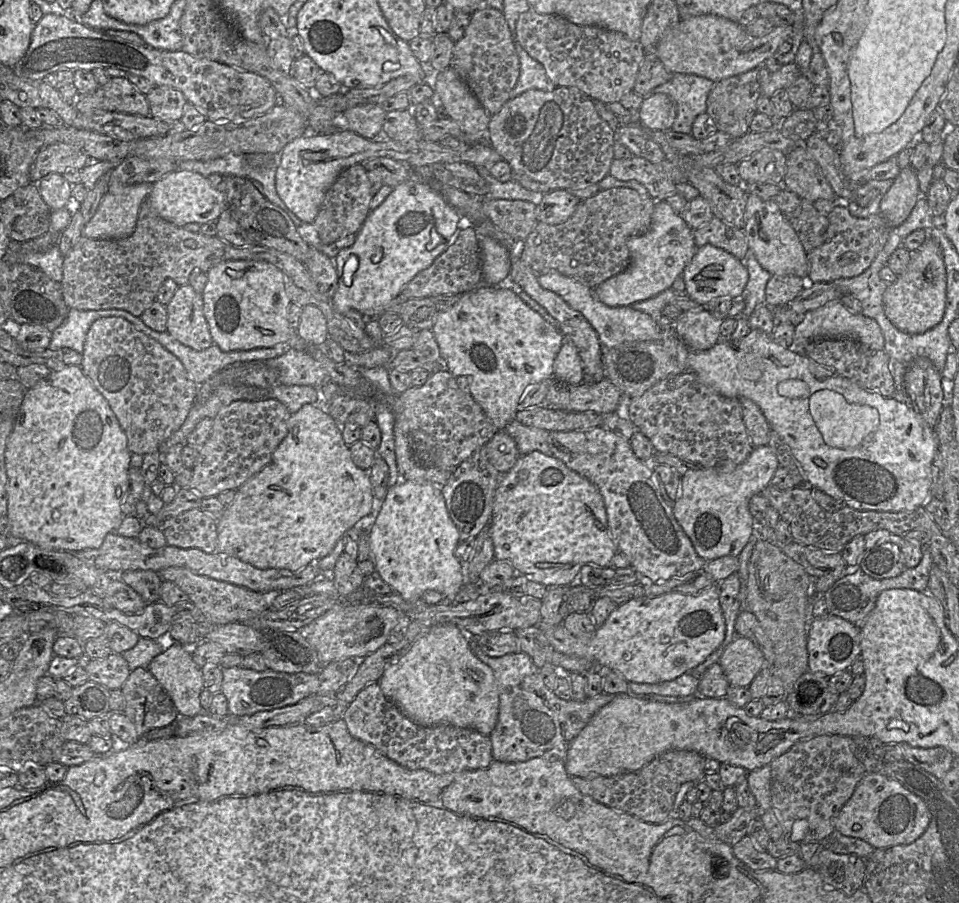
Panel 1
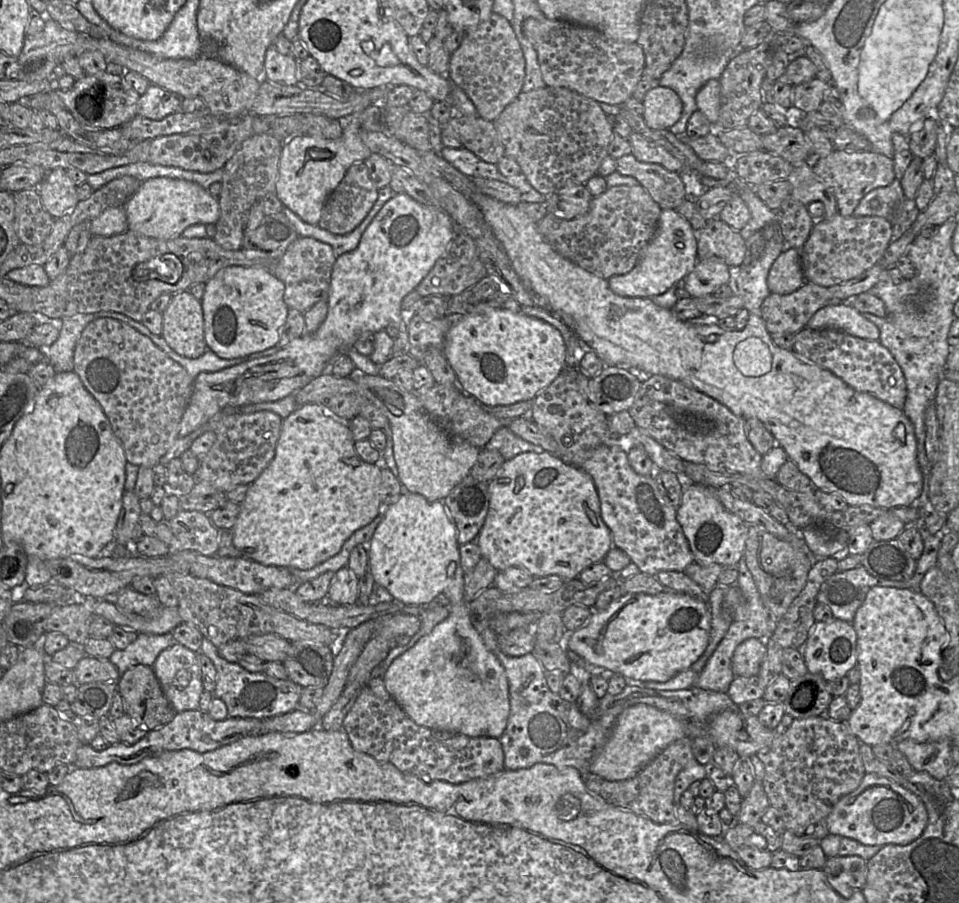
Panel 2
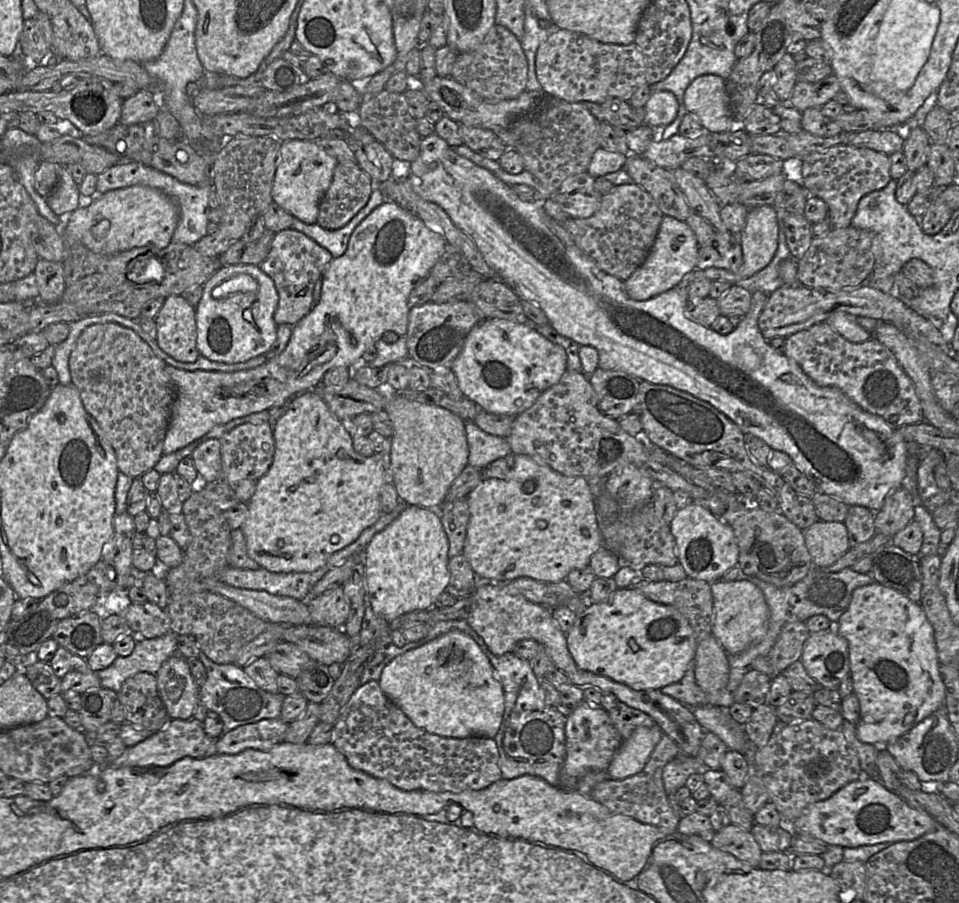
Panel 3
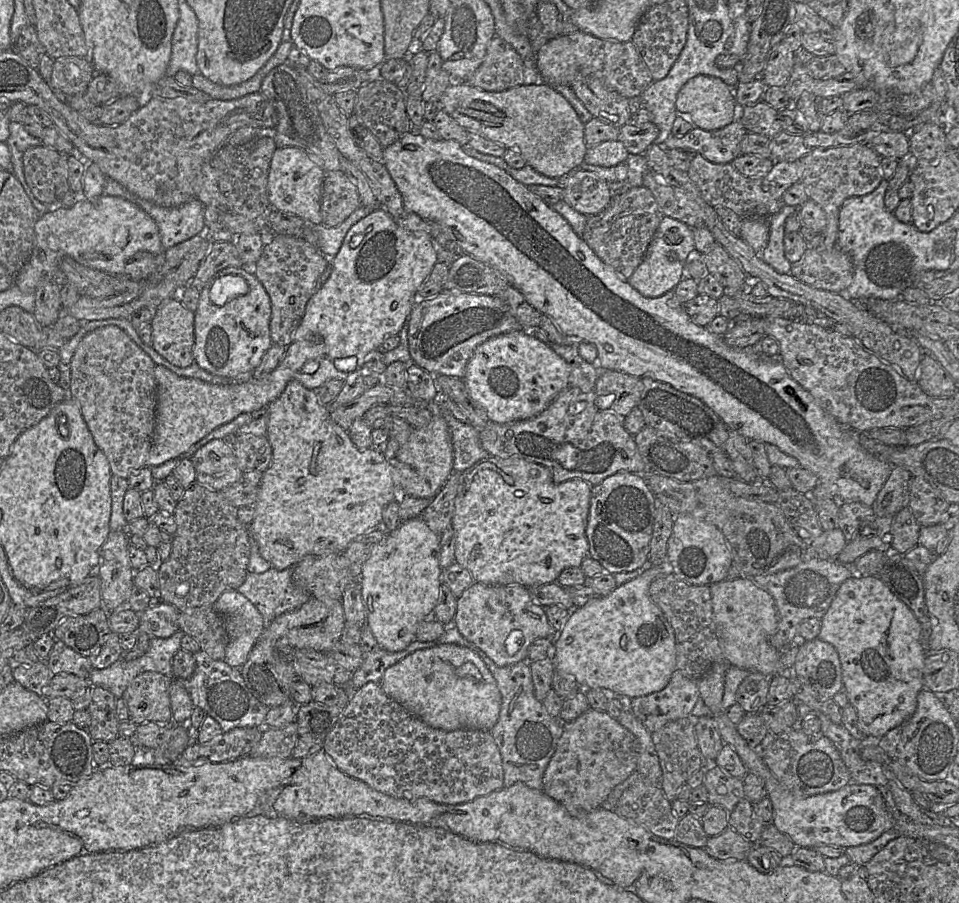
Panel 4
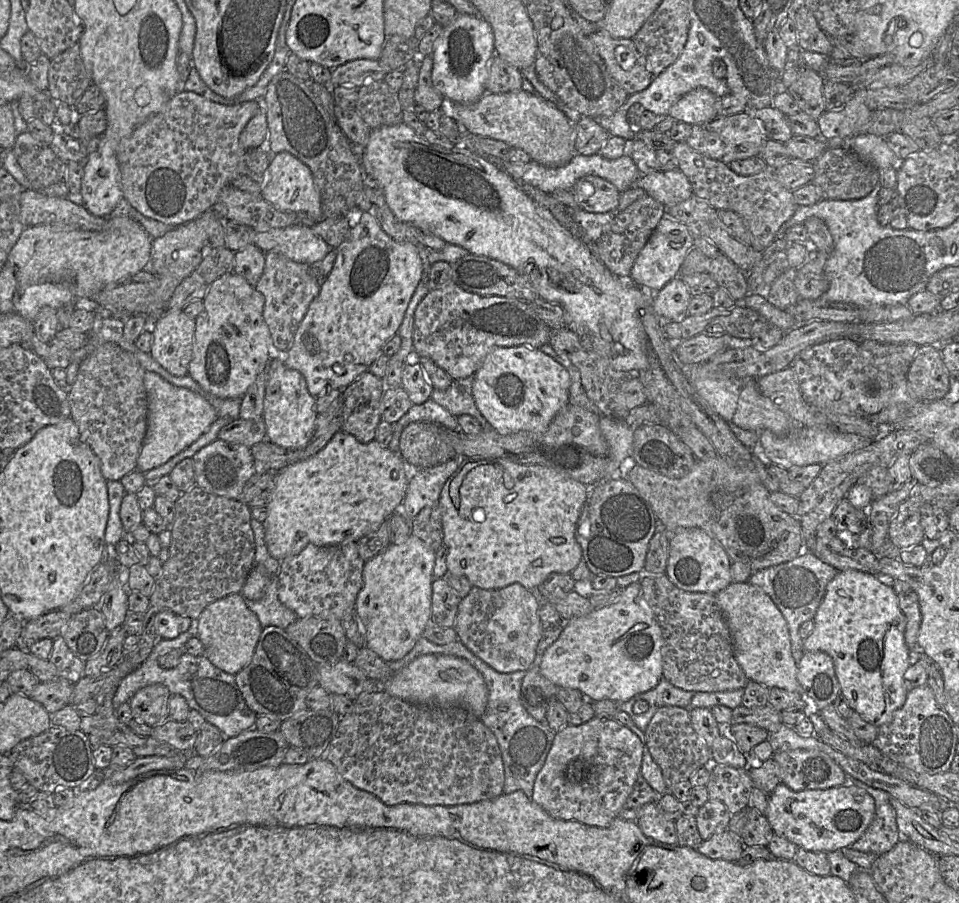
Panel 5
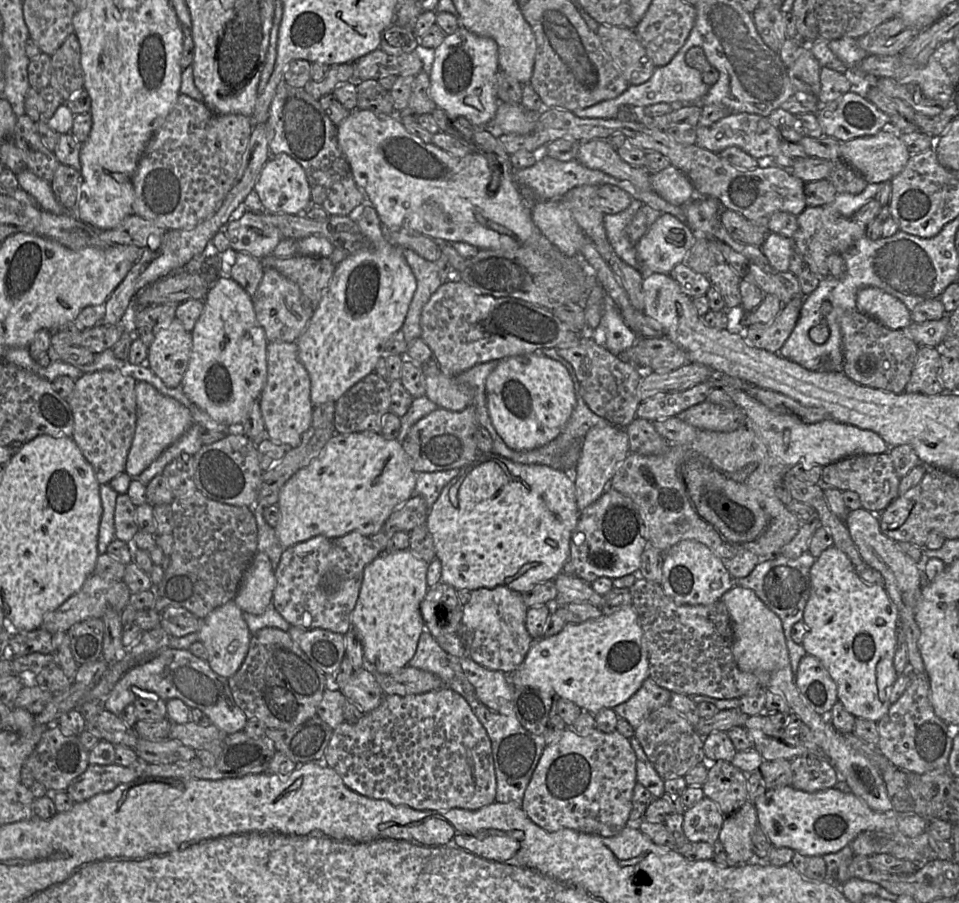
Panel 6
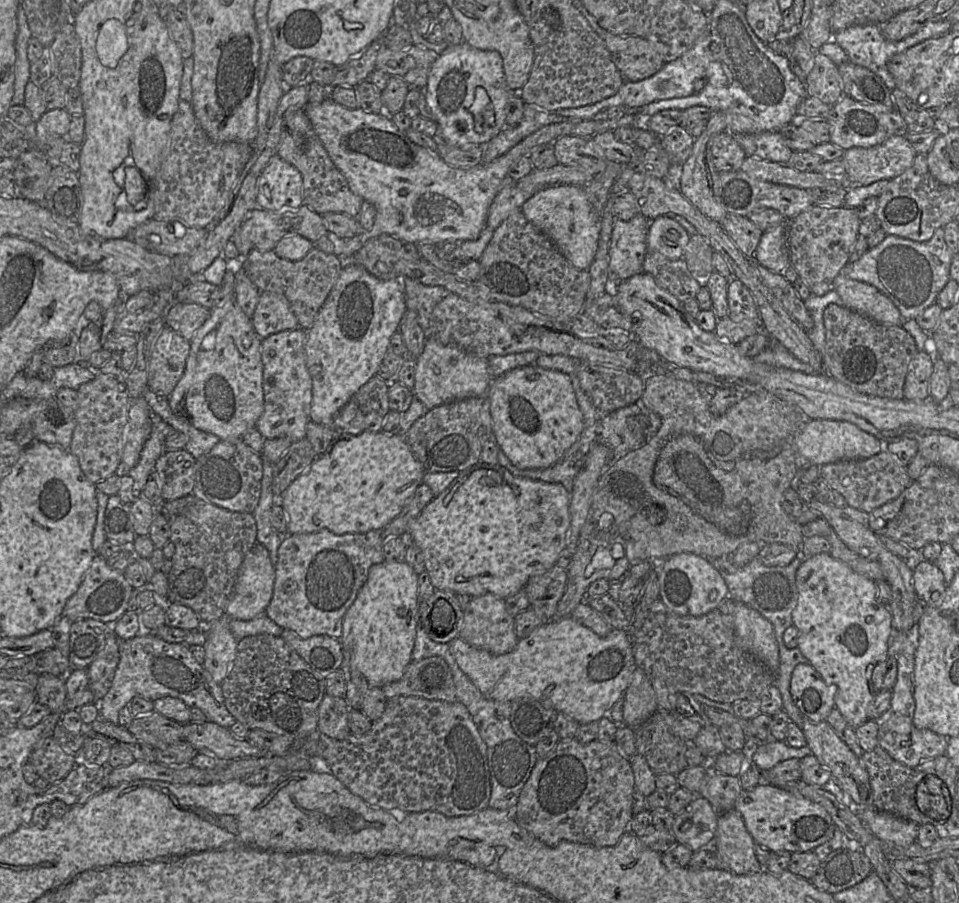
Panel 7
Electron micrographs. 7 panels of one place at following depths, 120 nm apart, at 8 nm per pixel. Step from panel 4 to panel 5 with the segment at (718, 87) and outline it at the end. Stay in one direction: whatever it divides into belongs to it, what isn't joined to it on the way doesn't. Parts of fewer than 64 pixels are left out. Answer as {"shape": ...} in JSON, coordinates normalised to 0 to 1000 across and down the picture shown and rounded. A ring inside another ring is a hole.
{"shape":[[[726,97],[713,104],[698,121],[697,127],[719,138],[738,136],[749,130],[749,107],[736,97]]]}

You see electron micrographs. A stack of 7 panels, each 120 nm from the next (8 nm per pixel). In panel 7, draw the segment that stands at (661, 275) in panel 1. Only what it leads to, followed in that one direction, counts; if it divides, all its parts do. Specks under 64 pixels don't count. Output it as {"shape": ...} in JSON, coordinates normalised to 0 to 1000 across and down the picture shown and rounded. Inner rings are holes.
{"shape":[[[688,238],[679,244],[675,257],[675,275],[685,278],[700,288],[712,286],[718,268],[717,257],[698,238]]]}

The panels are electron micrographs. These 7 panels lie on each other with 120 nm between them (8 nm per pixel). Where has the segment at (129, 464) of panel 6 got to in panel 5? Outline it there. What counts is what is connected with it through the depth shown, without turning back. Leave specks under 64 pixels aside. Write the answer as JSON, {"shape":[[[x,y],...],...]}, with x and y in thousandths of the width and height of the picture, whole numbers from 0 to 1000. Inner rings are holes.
{"shape":[[[160,411],[150,413],[153,477],[143,508],[143,520],[152,524],[170,515],[204,488],[227,463],[224,452],[209,436],[178,425]]]}

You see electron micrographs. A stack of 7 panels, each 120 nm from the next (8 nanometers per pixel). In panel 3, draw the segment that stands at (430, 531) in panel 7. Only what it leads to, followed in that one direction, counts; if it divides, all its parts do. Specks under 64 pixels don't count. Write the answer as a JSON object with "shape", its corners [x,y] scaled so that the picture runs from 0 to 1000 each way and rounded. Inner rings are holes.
{"shape":[[[532,502],[520,507],[502,520],[501,533],[486,549],[489,561],[489,578],[482,614],[490,623],[494,635],[503,645],[532,645],[541,639],[552,639],[567,646],[578,646],[590,641],[597,630],[609,630],[616,616],[629,606],[629,595],[620,567],[620,556],[616,534],[606,527],[589,527],[578,522],[568,512],[546,503]]]}

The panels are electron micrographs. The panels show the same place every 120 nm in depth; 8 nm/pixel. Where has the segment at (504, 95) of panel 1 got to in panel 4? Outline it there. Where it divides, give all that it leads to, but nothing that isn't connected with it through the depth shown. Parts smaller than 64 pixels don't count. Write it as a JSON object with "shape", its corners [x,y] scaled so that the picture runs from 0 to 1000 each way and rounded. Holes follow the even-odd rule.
{"shape":[[[516,39],[501,73],[484,92],[510,102],[522,102],[545,93],[546,70],[539,56]]]}

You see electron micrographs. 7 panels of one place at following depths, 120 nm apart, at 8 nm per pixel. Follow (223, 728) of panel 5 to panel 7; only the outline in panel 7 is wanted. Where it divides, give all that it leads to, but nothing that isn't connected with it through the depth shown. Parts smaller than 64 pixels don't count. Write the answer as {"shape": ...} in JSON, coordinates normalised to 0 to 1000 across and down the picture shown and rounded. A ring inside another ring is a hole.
{"shape":[[[212,697],[203,698],[193,712],[176,712],[156,701],[147,701],[137,708],[125,709],[125,730],[111,770],[100,776],[103,795],[117,802],[124,802],[124,790],[140,773],[162,776],[173,771],[190,775],[197,784],[209,785],[216,798],[234,806],[242,805],[246,797],[237,786],[230,759],[206,734],[198,721],[198,715],[213,715],[216,701]]]}

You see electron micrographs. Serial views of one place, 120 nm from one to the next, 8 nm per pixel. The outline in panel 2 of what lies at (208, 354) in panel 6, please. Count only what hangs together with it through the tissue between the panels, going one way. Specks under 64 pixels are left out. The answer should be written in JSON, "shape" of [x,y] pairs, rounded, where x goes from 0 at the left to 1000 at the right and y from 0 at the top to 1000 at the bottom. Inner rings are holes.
{"shape":[[[239,295],[228,299],[214,315],[214,321],[210,330],[213,374],[216,385],[229,396],[244,398],[288,383],[292,373],[292,363],[296,360],[302,343],[295,330],[295,312],[279,298]]]}

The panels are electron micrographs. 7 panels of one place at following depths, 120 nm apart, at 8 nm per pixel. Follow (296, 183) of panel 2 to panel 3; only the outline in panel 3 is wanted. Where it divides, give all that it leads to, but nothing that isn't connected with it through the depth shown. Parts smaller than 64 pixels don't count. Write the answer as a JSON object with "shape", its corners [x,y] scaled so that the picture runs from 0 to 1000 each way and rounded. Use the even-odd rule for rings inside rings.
{"shape":[[[294,156],[283,217],[297,234],[318,248],[331,247],[333,227],[345,205],[352,177],[344,173],[330,156]]]}

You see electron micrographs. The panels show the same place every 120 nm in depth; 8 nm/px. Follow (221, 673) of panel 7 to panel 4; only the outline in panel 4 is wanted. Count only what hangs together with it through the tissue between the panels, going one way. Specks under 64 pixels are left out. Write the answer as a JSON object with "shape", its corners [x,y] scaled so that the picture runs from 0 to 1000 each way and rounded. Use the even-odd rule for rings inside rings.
{"shape":[[[238,653],[222,670],[231,683],[238,703],[233,732],[244,740],[251,740],[276,698],[273,681],[250,656]]]}

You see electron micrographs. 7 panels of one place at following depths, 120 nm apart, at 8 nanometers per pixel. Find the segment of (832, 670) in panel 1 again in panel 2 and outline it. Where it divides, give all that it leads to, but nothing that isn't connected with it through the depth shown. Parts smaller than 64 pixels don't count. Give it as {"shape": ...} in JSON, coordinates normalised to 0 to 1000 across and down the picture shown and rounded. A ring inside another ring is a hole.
{"shape":[[[874,685],[850,689],[843,700],[836,722],[840,740],[847,748],[854,748],[861,755],[880,750],[894,735],[893,700],[888,690]]]}

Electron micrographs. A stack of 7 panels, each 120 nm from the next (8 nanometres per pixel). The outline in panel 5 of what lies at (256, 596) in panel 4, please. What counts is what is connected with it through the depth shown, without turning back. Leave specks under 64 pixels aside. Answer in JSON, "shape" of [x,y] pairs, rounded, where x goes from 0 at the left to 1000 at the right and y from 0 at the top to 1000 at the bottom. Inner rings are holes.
{"shape":[[[289,637],[284,638],[276,658],[271,664],[255,664],[258,672],[268,681],[274,695],[289,693],[298,697],[311,685],[306,676],[292,667],[290,650]]]}

